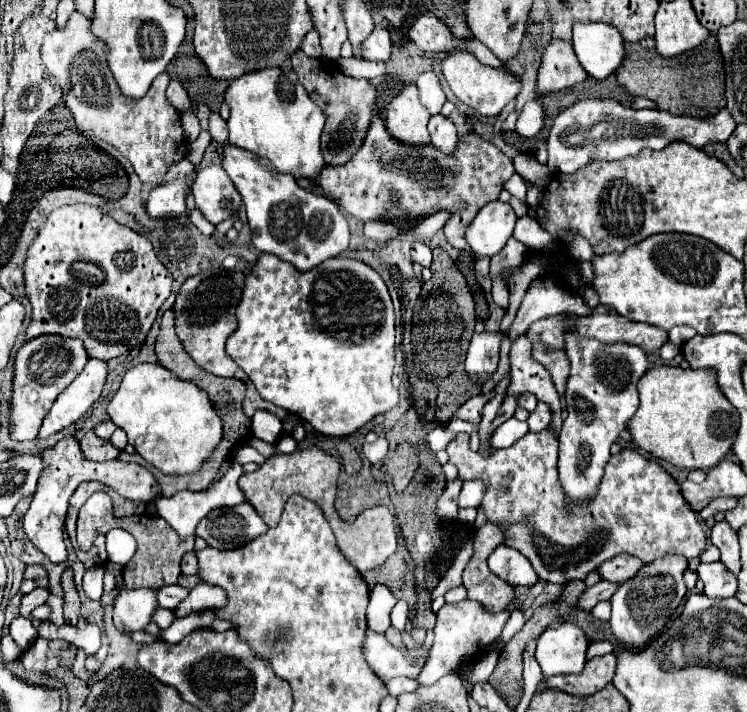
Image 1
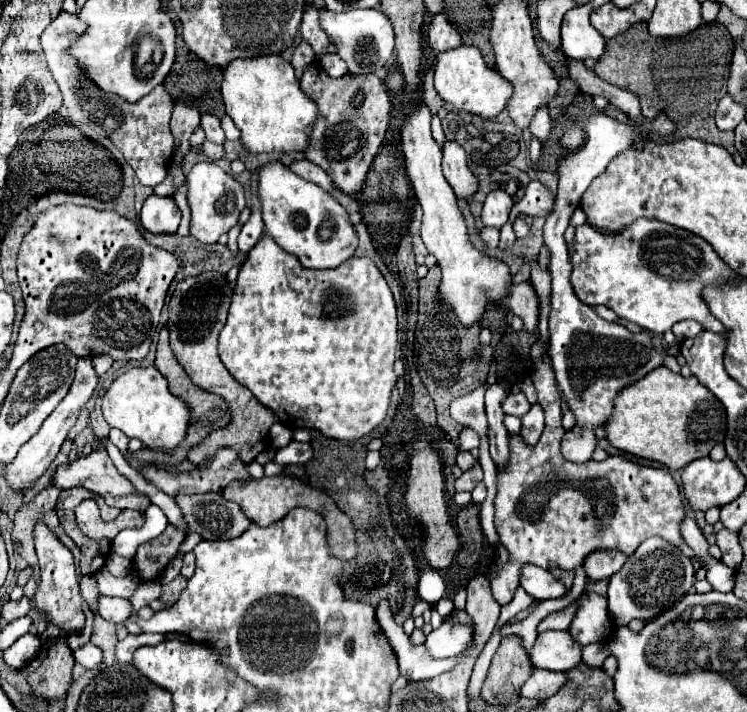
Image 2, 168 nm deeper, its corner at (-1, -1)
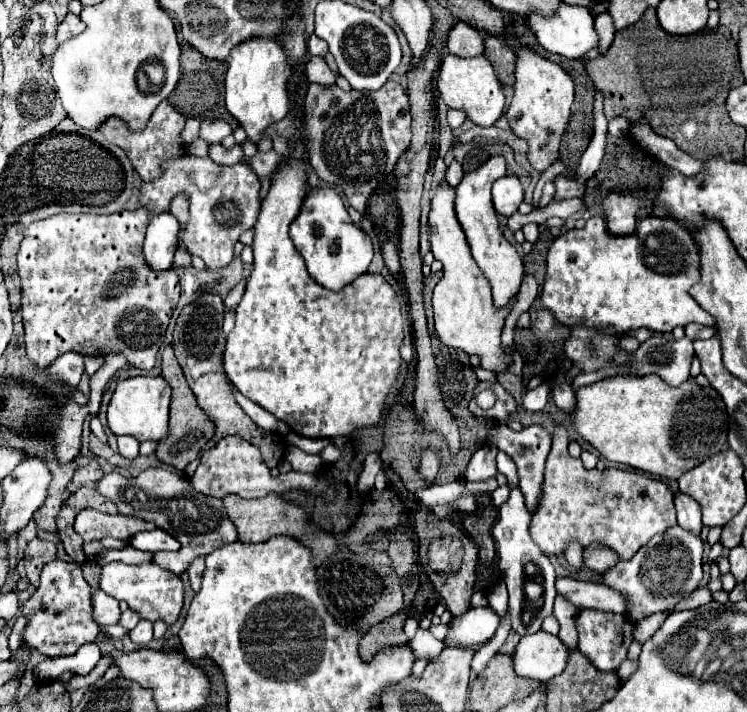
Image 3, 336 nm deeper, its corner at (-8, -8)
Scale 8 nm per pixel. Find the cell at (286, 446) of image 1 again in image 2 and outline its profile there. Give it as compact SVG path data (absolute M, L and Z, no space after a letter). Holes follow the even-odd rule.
M292 441L290 445L282 447L276 453L276 457L280 457L284 465L296 465L296 463L302 465L302 463L310 461L312 455L314 455L314 451L312 451L310 443L298 443L298 441Z

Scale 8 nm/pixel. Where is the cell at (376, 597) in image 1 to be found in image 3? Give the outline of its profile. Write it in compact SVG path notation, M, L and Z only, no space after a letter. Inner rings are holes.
M419 630L417 636L413 640L409 640L409 646L413 648L415 660L425 658L427 662L435 662L443 650L443 642L433 638L433 634L429 630L425 630L425 632Z

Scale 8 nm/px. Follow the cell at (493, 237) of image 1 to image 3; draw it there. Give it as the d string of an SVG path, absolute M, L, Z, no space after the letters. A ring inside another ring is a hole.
M503 176L493 184L493 204L499 216L509 218L517 212L523 200L523 188L517 176Z

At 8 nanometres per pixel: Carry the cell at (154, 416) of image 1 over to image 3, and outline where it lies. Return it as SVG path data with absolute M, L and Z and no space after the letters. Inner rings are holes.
M135 376L121 380L111 396L107 422L113 434L129 434L135 436L139 442L155 440L161 442L167 436L169 424L169 402L171 402L171 388L161 376Z

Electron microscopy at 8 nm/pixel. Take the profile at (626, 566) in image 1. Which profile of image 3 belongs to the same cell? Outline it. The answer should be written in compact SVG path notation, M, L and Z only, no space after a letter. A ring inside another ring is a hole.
M591 544L583 550L583 560L587 568L595 570L597 574L605 574L609 568L613 568L613 564L617 564L619 556L611 548L605 548L605 544Z

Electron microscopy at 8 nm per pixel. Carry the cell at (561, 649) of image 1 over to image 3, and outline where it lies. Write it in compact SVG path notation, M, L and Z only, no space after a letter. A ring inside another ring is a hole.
M543 630L523 636L515 648L513 662L519 676L547 682L561 674L569 660L569 648L553 634Z

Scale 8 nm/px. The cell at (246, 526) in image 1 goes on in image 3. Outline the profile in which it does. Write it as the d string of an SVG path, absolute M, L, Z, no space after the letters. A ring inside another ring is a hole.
M149 468L137 478L125 478L117 470L111 470L111 472L103 474L101 480L97 480L95 490L101 492L101 496L113 500L113 504L117 504L119 514L151 520L151 522L155 522L157 528L179 538L179 542L181 542L179 552L157 554L157 564L161 568L171 570L177 576L181 576L187 568L187 566L177 566L177 562L191 564L193 558L207 556L215 548L231 544L239 538L237 528L229 520L229 514L225 512L225 506L219 498L209 498L209 496L195 492L187 484L185 476L179 476L179 474L163 470L163 468Z

